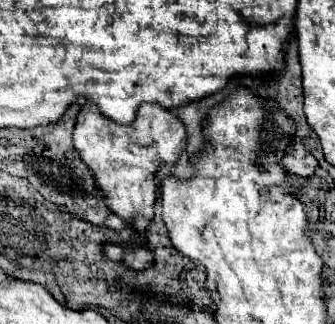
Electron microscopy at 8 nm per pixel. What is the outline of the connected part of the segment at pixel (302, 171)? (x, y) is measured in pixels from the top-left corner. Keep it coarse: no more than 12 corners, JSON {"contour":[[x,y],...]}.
{"contour":[[310,153],[296,159],[288,155],[286,163],[292,173],[310,177],[318,169],[316,161]]}

